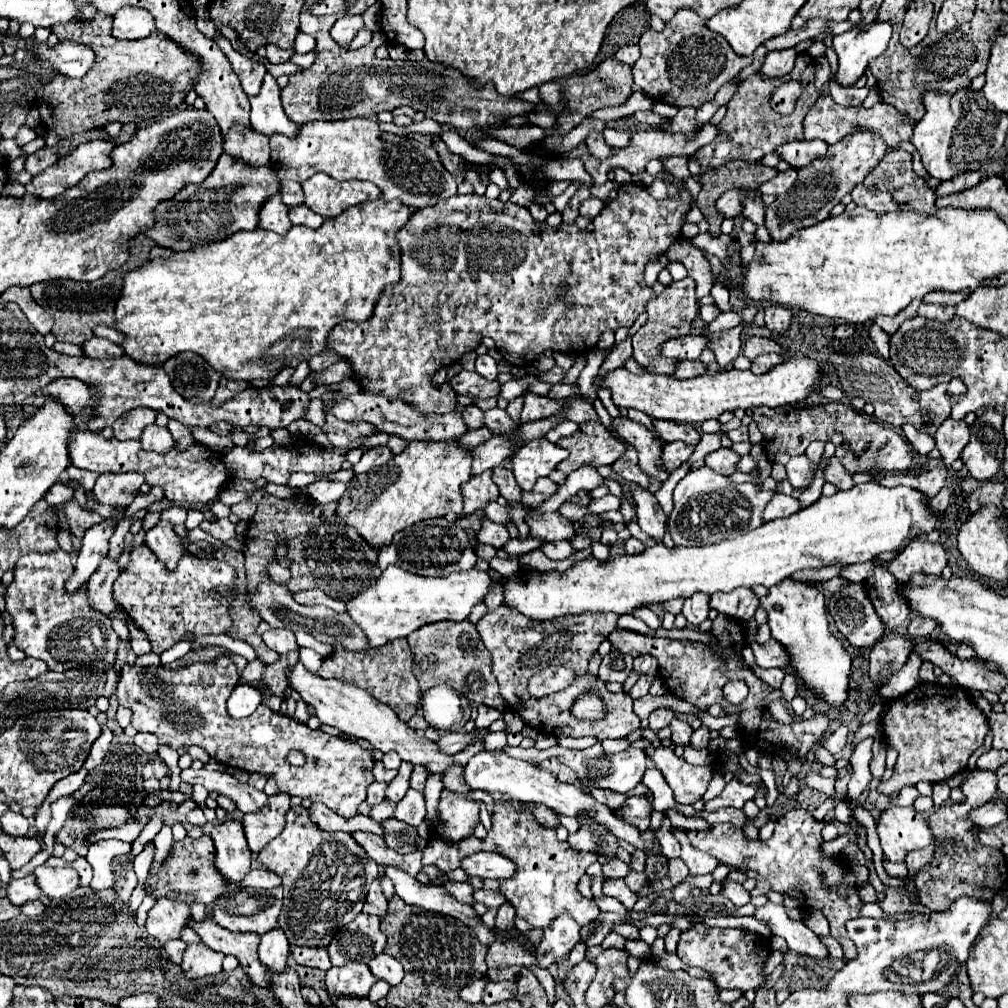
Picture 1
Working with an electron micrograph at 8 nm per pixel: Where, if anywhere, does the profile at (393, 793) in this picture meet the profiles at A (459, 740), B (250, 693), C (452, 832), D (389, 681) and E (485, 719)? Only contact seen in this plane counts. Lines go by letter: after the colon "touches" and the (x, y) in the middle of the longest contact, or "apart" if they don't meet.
A: apart
B: apart
C: apart
D: apart
E: apart

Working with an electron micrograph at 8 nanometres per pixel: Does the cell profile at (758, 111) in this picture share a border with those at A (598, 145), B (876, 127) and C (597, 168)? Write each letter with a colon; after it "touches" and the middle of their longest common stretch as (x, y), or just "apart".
A: apart
B: touches (806, 115)
C: touches (709, 143)

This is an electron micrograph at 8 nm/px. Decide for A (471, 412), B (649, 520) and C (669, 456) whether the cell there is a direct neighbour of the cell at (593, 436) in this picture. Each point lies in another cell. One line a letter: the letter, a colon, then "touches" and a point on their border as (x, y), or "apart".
A: apart
B: apart
C: apart

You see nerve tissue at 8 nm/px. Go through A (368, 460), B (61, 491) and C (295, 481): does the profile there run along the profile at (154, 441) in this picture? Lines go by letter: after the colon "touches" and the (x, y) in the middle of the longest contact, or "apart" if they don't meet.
A: apart
B: apart
C: apart

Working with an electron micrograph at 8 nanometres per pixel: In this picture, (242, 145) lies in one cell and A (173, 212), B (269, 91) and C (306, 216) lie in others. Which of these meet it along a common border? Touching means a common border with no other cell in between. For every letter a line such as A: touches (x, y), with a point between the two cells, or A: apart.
A: touches (245, 162)
B: touches (258, 132)
C: apart

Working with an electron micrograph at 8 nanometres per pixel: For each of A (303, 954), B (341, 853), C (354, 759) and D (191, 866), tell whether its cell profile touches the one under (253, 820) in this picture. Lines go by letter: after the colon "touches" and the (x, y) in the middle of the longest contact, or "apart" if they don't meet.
A: apart
B: touches (280, 832)
C: touches (287, 792)
D: apart

